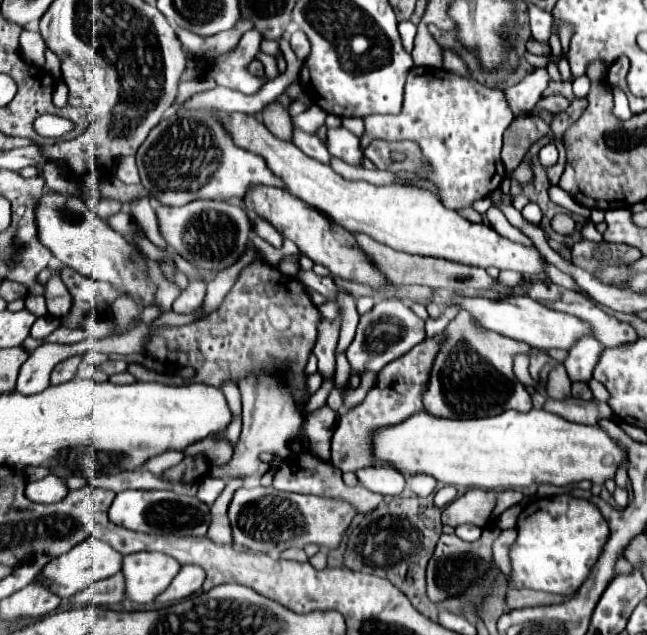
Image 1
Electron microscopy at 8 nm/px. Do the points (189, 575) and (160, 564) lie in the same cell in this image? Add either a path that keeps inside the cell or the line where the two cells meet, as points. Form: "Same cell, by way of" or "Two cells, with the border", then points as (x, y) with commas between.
Two cells, with the border (155, 603), (157, 596), (162, 594), (178, 575), (181, 565)

